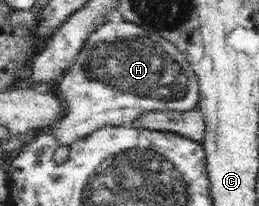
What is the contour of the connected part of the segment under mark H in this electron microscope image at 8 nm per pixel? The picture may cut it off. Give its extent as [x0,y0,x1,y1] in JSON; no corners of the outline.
[49,19,199,146]

